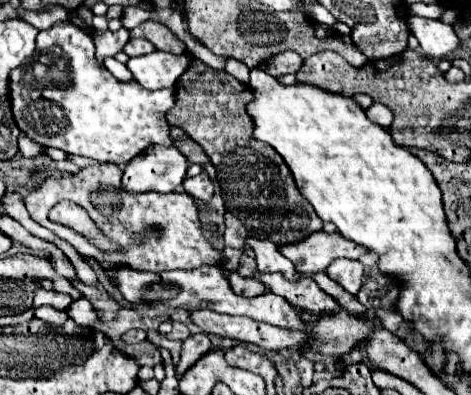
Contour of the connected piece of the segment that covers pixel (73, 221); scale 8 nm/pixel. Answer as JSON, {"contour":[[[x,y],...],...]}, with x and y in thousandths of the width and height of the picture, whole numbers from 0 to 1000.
{"contour":[[[125,509],[108,539],[104,539],[104,554],[113,565],[130,565],[130,570],[142,570],[151,575],[159,590],[176,595],[193,620],[202,620],[206,630],[214,630],[219,641],[240,641],[240,635],[257,635],[257,625],[236,610],[231,600],[223,600],[214,590],[214,580],[193,559],[193,549],[185,544],[185,534],[151,509]]]}

